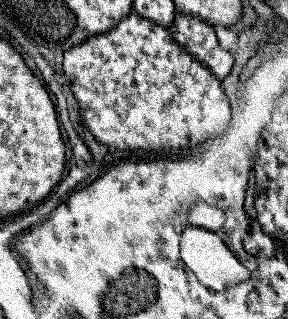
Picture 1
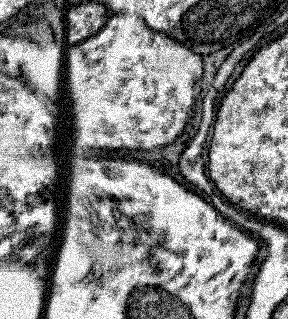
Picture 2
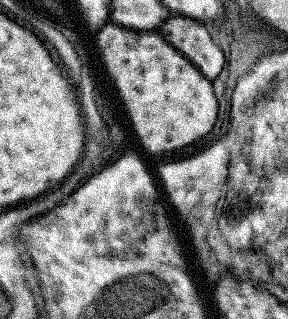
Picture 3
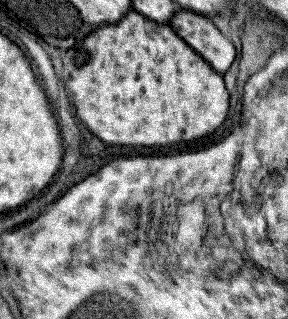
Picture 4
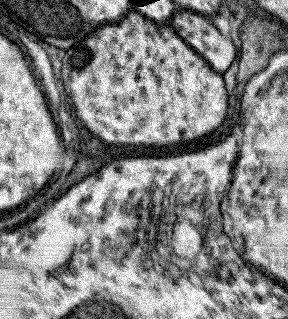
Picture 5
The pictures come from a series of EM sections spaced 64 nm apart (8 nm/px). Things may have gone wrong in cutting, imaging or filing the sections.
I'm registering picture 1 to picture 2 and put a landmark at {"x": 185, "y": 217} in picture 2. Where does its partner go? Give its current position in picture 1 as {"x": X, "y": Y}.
{"x": 85, "y": 216}

